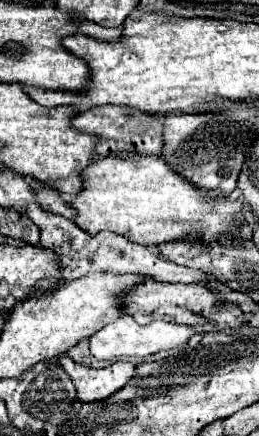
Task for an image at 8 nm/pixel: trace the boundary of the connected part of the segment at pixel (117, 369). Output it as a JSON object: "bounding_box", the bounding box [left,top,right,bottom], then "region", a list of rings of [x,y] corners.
{"bounding_box":[59,356,137,402],"region":[[[61,356],[59,364],[71,376],[77,388],[77,398],[81,402],[97,402],[101,398],[109,398],[111,394],[119,392],[135,376],[137,368],[131,362],[119,360],[105,368],[87,368],[73,362],[69,356]]]}

